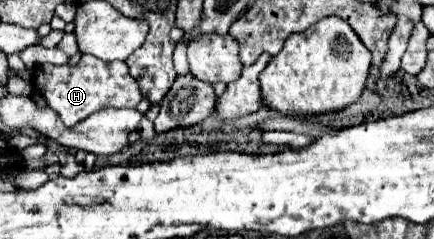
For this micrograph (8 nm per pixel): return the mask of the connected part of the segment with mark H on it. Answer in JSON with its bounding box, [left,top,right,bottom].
[33,54,141,126]

